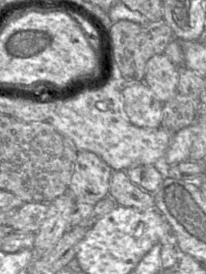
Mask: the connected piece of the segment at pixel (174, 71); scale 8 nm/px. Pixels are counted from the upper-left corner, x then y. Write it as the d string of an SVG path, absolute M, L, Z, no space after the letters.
M155 55L146 64L144 83L165 103L177 95L178 67L165 55Z

